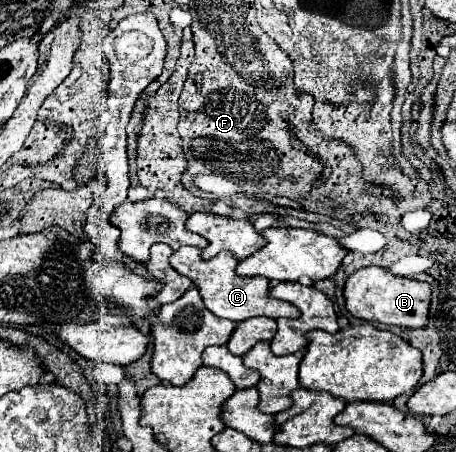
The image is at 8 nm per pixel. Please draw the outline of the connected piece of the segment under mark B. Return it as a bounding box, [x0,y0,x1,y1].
[344,267,430,327]

